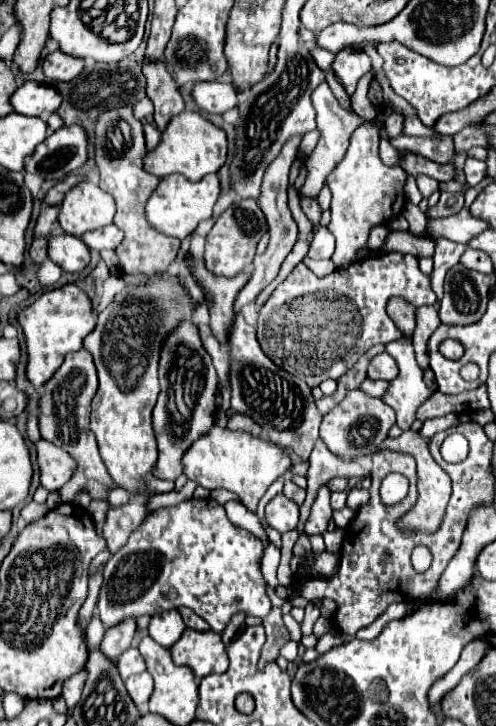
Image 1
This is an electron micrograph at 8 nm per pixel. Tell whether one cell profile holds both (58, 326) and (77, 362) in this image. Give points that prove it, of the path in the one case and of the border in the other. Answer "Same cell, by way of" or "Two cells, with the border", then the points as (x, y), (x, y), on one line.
Two cells, with the border (42, 391), (47, 381), (50, 381), (51, 377), (57, 372), (57, 369), (61, 367), (64, 358), (69, 353), (80, 351), (83, 348)

